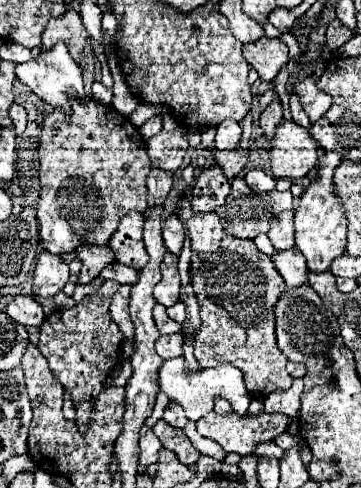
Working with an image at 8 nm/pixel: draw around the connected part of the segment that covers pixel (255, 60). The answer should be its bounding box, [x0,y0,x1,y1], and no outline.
[243,37,289,81]

